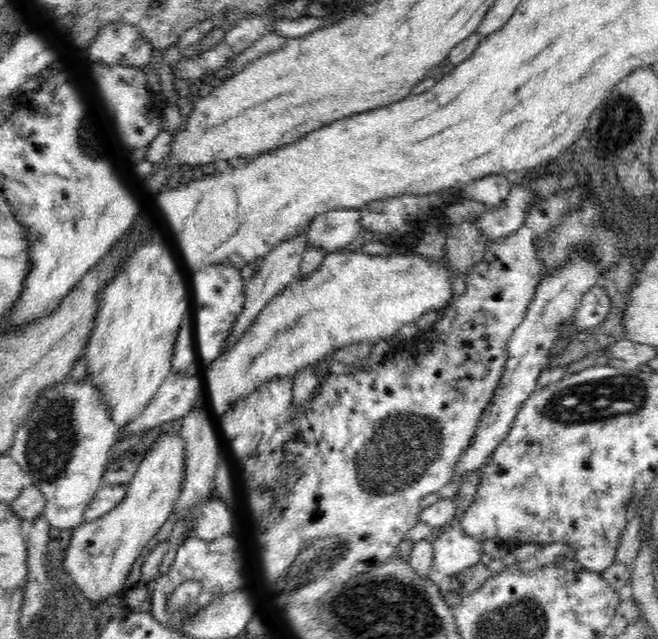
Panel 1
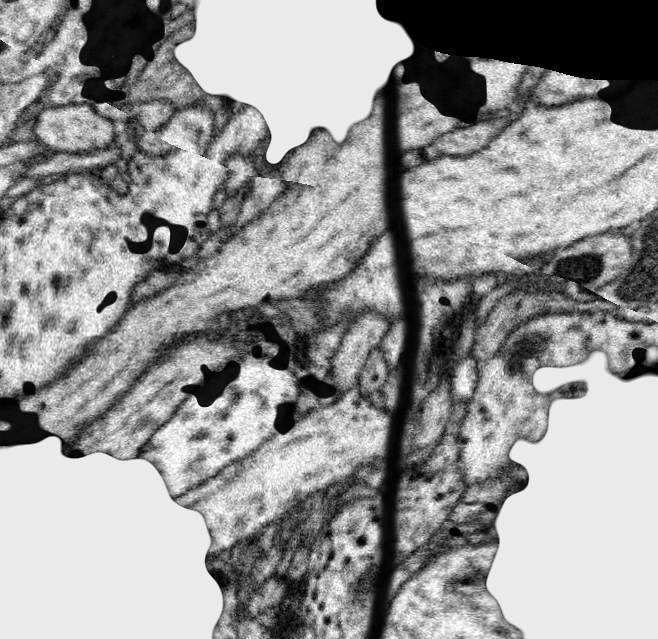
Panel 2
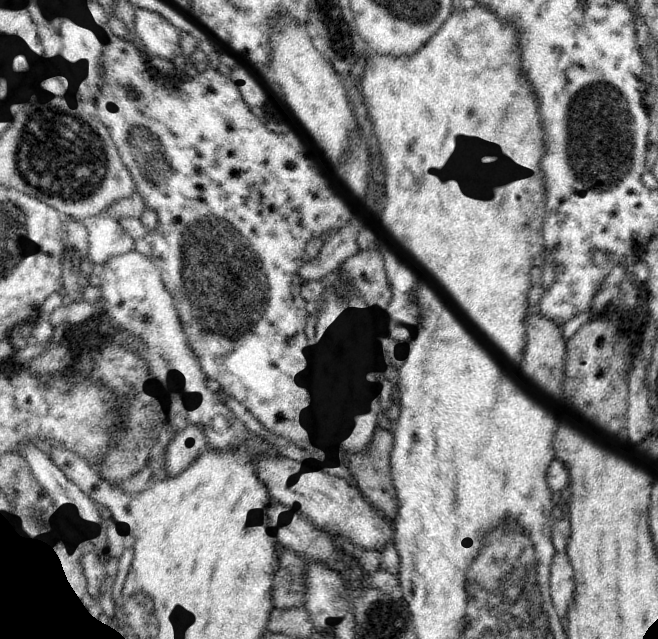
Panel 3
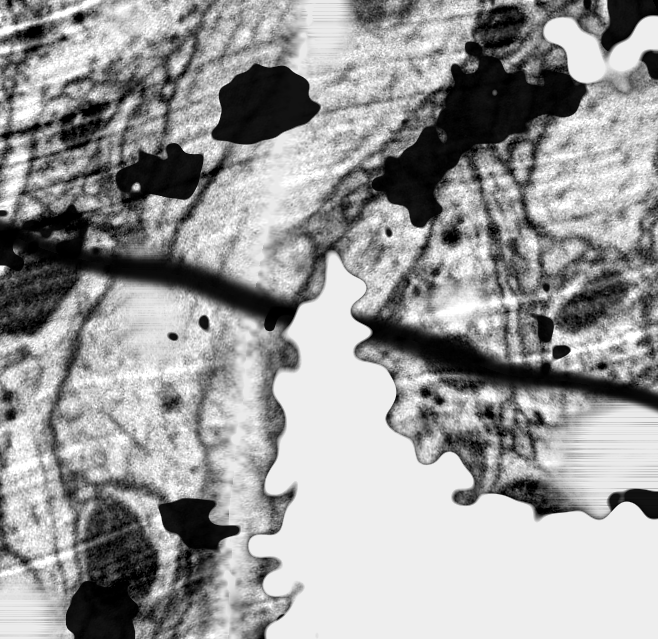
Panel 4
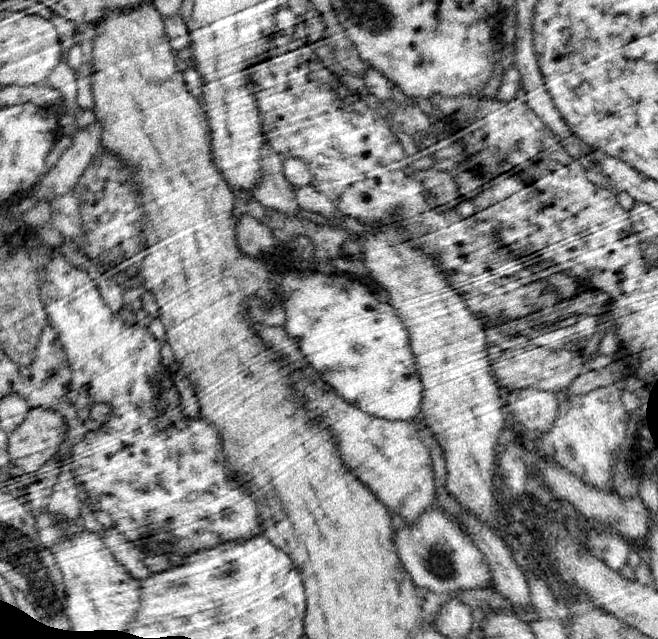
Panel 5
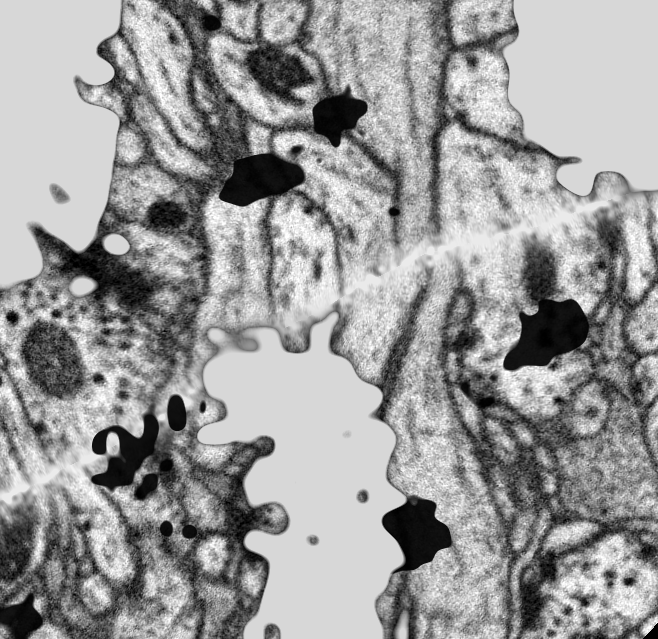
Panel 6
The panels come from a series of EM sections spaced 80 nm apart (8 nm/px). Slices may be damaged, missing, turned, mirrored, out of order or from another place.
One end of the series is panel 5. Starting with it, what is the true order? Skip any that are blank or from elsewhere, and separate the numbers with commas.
5, 2, 6, 1, 4, 3

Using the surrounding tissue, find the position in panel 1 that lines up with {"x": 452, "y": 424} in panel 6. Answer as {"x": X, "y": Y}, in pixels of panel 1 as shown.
{"x": 197, "y": 115}

